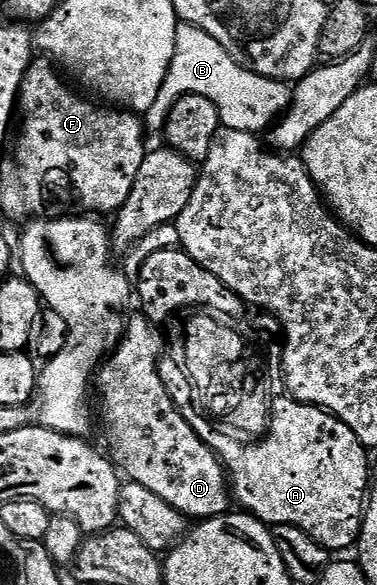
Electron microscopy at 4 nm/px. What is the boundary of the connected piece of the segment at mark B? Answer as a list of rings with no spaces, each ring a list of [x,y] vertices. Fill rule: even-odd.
[[[185,23],[177,27],[174,58],[166,82],[162,82],[162,90],[158,90],[158,102],[146,113],[147,127],[163,129],[174,102],[183,96],[210,98],[220,111],[221,125],[227,130],[260,134],[263,128],[271,129],[277,119],[272,113],[272,80],[244,68],[217,40],[210,38],[210,34]]]

